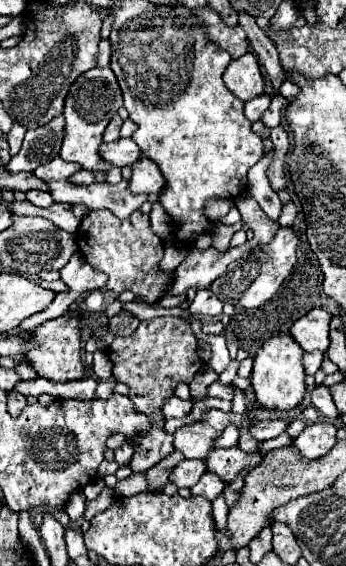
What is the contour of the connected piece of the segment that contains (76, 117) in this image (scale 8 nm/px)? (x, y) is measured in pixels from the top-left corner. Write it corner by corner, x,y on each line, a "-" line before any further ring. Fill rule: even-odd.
93,67
93,71
83,73
71,85
71,89
65,97
65,109
63,109
65,137
63,137
63,147
59,153
61,159
75,161
83,169
105,171
109,175
107,183
119,183
121,181
121,169
105,163
97,153
97,149
101,145
103,131
105,131
107,123
111,121
111,117
119,111
119,107
123,107
123,97
121,97
119,85
117,85
117,77
113,77
113,71
109,67

